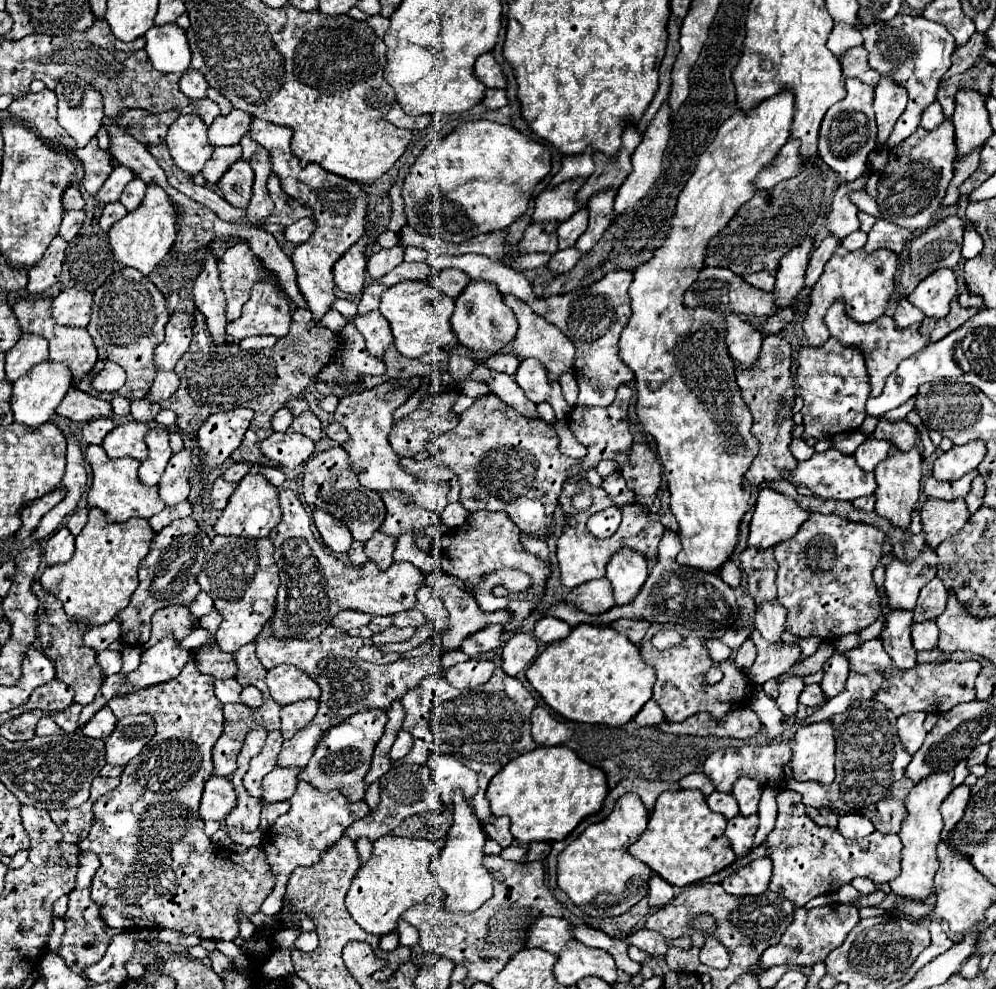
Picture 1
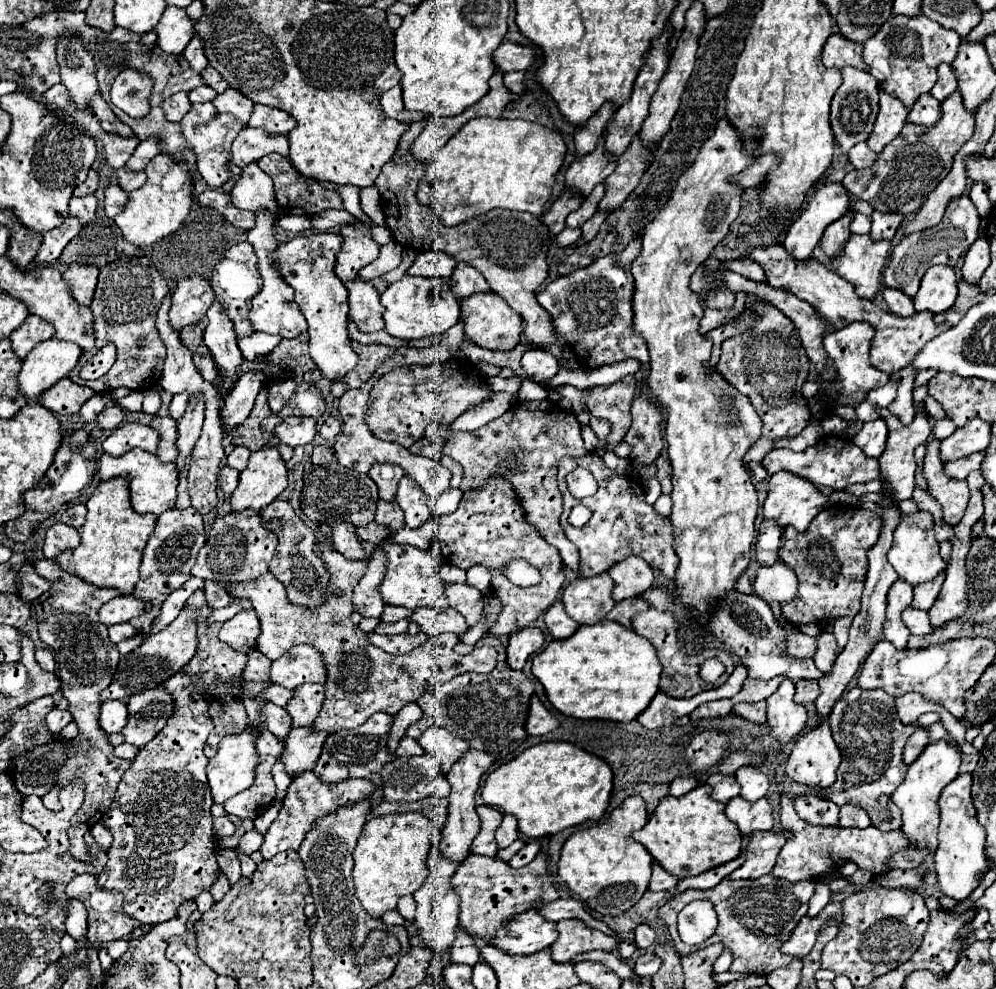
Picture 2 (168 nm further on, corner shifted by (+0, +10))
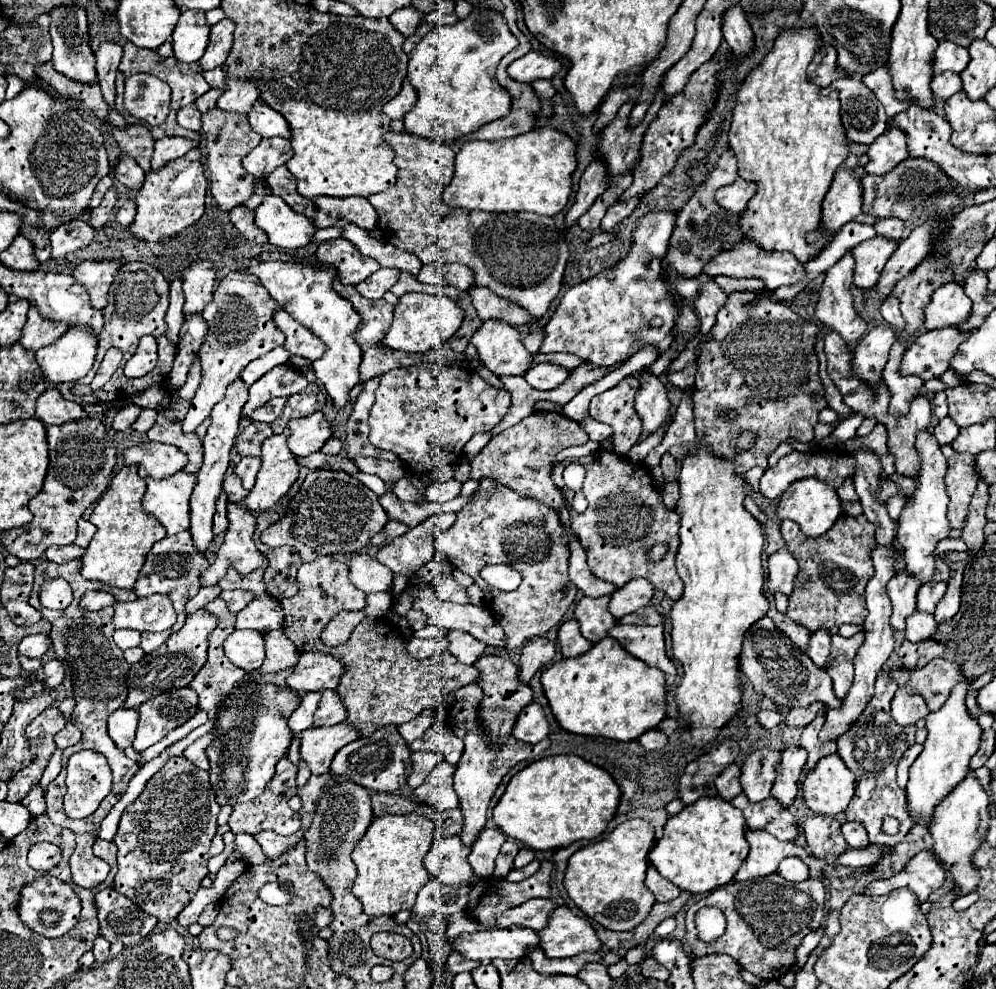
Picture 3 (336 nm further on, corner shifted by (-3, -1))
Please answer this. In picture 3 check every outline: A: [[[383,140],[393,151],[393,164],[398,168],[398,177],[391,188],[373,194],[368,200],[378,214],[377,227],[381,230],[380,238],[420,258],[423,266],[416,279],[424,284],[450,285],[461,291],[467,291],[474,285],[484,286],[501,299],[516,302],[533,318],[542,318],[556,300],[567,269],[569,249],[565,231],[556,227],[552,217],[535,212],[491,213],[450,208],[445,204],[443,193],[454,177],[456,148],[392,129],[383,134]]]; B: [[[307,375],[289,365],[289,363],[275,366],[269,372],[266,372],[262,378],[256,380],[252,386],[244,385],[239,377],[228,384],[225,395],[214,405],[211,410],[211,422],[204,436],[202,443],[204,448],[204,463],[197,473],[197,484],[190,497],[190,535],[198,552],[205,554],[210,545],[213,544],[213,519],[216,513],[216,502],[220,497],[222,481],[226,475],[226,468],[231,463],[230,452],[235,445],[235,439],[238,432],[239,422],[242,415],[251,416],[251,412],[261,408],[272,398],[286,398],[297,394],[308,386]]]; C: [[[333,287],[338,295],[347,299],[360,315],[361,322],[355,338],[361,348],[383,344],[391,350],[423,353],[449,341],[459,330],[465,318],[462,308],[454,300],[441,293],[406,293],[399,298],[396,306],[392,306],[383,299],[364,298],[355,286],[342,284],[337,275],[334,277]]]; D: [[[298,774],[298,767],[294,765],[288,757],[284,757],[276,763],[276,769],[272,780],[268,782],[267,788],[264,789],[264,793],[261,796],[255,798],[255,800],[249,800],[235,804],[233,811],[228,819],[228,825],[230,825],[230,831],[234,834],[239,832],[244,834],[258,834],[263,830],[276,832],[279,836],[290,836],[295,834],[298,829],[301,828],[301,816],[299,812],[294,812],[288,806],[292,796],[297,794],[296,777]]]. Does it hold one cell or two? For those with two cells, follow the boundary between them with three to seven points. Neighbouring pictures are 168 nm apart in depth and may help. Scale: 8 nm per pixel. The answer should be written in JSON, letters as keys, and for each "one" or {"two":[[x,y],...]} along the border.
{"A":{"two":[[423,265],[430,262],[464,263],[472,270],[475,284]]},"B":{"two":[[249,387],[248,398],[241,409],[243,414]]},"C":{"two":[[395,306],[392,310],[391,323],[381,340],[382,343]]},"D":"one"}

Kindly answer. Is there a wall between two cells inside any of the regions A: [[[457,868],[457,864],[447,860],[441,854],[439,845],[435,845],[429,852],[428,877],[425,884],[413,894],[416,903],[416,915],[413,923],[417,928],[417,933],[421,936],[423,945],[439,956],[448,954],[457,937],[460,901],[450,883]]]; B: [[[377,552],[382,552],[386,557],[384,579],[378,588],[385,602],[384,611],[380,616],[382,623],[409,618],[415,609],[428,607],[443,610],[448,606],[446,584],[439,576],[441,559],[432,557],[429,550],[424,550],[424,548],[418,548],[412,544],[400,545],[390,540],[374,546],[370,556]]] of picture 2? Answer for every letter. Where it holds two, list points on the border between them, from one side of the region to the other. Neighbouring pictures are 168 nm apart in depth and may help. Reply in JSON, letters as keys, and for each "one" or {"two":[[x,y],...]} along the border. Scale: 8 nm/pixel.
{"A":"one","B":{"two":[[385,604],[405,606],[412,610]]}}

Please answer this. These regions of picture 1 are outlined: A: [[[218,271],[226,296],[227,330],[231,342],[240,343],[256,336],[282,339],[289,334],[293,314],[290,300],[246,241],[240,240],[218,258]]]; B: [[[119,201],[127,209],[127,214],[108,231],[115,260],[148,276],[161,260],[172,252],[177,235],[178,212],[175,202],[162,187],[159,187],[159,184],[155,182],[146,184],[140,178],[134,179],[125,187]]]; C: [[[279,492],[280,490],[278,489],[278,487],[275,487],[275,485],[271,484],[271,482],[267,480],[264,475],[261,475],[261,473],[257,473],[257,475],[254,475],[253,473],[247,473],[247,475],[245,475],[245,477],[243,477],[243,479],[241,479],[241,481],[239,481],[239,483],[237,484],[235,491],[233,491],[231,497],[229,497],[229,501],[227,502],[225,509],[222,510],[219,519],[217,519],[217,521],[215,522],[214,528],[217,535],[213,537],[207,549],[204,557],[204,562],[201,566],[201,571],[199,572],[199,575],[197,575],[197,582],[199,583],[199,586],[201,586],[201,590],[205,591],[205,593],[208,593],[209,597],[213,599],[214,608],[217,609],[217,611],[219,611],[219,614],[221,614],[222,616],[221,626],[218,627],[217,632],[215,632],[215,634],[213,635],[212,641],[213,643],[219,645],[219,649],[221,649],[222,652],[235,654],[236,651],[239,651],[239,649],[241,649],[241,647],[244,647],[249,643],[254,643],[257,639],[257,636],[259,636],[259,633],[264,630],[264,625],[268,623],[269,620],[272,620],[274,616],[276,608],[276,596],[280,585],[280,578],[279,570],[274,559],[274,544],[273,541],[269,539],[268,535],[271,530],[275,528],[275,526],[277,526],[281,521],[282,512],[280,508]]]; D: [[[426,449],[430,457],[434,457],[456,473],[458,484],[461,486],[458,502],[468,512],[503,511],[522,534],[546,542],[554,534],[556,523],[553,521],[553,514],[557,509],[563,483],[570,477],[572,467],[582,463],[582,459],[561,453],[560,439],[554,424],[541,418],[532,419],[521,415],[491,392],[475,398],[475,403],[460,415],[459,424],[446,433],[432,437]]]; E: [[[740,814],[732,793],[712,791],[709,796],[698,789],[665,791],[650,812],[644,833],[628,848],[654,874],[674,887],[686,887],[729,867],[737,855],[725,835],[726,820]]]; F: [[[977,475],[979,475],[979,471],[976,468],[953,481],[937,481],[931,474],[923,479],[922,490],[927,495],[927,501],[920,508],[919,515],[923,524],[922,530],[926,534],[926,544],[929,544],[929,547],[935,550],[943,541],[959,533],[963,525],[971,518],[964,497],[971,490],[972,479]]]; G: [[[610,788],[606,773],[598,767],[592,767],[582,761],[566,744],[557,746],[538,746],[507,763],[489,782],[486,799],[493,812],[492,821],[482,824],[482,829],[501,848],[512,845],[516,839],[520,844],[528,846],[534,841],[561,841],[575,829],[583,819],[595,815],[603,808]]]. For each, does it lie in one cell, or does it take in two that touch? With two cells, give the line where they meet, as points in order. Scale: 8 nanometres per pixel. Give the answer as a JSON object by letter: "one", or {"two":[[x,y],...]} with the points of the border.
{"A":{"two":[[267,274],[250,288],[249,297],[241,307],[240,316],[228,322]]},"B":{"two":[[147,184],[142,200],[133,210],[127,212]]},"C":{"two":[[217,535],[239,535],[249,538],[267,536]]},"D":"one","E":{"two":[[706,796],[707,805],[726,819]]},"F":{"two":[[927,498],[932,497],[943,500],[963,499]]},"G":{"two":[[493,816],[505,815],[509,819],[509,832],[514,838]]}}

